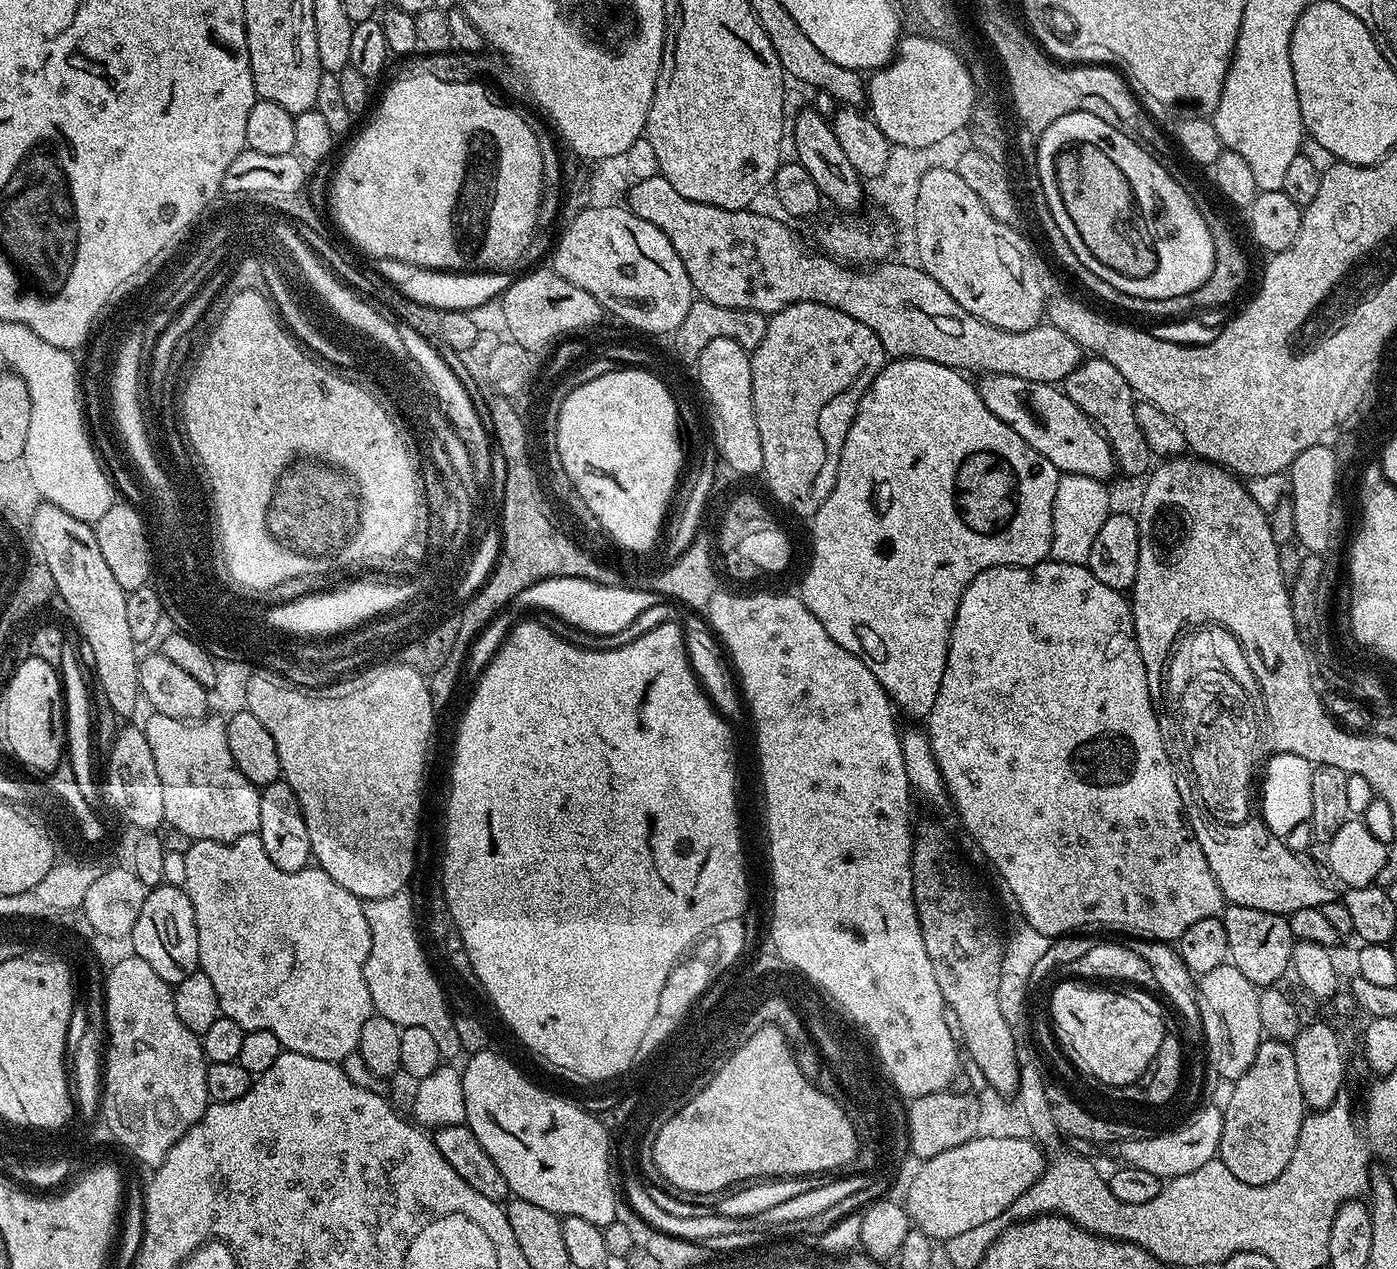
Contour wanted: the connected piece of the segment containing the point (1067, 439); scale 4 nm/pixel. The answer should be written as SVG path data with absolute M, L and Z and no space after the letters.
M985 375L982 382L979 381L977 388L980 397L986 402L987 409L995 417L1001 418L1016 434L1043 457L1049 458L1050 462L1063 474L1078 473L1086 474L1096 480L1107 481L1116 472L1115 460L1112 448L1105 439L1103 432L1084 412L1078 410L1078 406L1070 401L1067 395L1055 385L1030 382L1029 379L1018 378L1016 375Z

